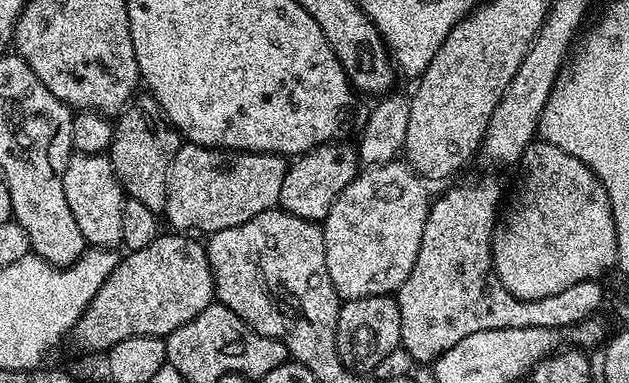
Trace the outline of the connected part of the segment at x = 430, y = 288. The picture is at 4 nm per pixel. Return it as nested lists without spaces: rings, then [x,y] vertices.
[[[493,179],[453,187],[430,202],[427,225],[423,225],[419,257],[415,257],[415,265],[407,281],[403,281],[403,285],[395,292],[401,322],[401,346],[411,353],[414,364],[431,365],[439,356],[447,353],[451,345],[459,345],[459,341],[463,341],[463,337],[471,337],[471,333],[524,327],[542,327],[554,332],[560,327],[573,329],[592,320],[596,316],[593,314],[600,309],[605,295],[601,292],[602,284],[597,281],[583,281],[579,285],[571,285],[571,289],[563,289],[563,293],[555,293],[555,297],[542,299],[520,299],[502,285],[493,269],[493,229],[499,218],[500,203],[501,187]]]

